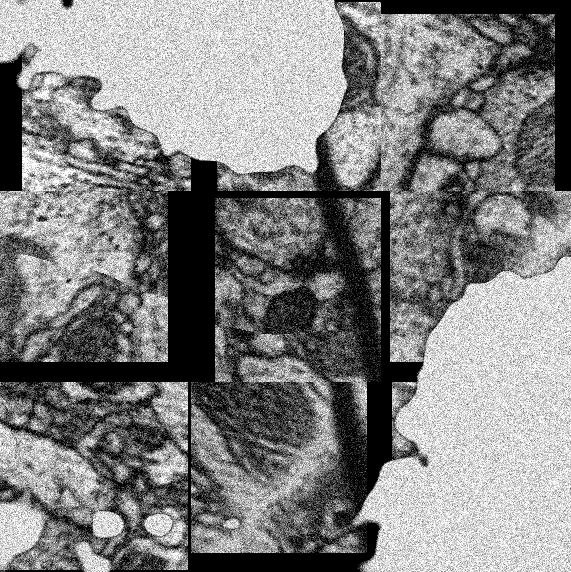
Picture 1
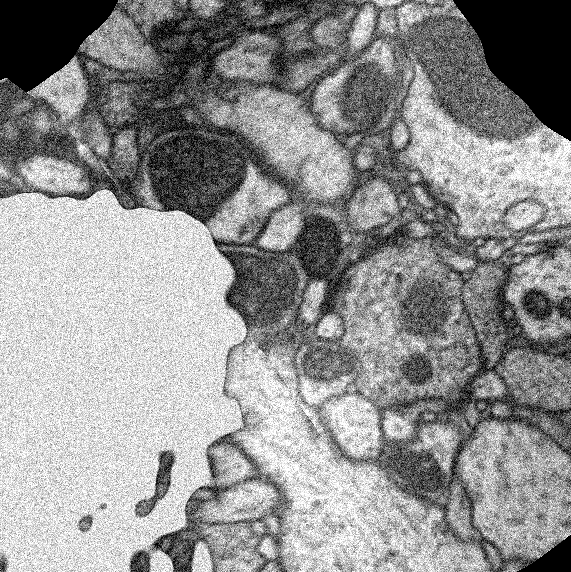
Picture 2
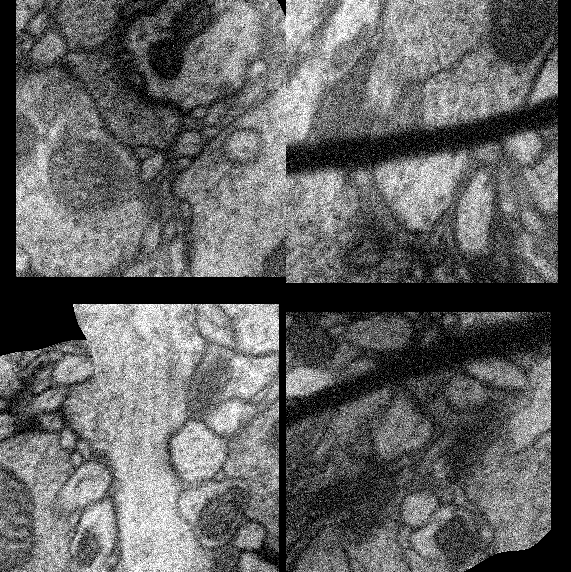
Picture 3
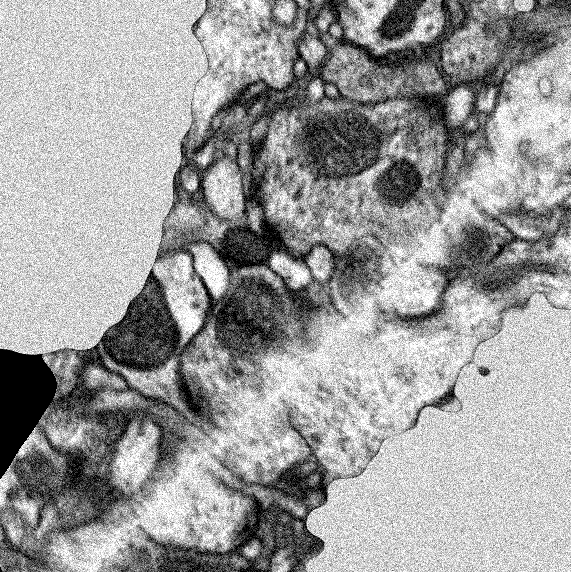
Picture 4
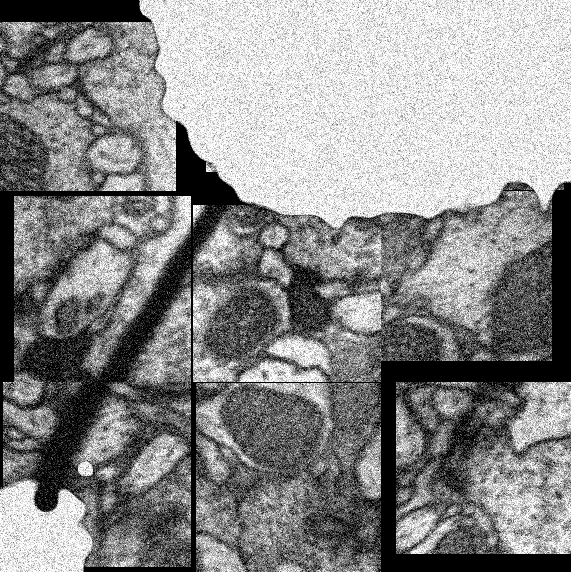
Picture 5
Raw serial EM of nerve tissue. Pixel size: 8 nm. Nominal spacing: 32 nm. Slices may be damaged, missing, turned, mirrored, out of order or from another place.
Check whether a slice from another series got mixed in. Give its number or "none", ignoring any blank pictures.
none

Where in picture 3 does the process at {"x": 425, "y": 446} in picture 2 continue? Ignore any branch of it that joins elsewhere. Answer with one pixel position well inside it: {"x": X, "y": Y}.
{"x": 222, "y": 375}

